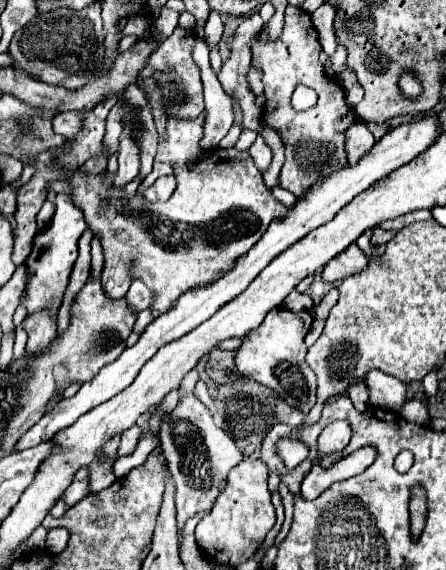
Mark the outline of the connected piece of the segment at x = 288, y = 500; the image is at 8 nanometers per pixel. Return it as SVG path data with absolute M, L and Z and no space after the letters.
M279 485L279 492L282 498L282 503L285 511L285 519L282 524L281 530L278 533L275 539L275 545L278 547L280 543L285 539L288 531L290 530L290 526L293 521L293 511L294 511L294 495L290 493L289 489L286 485Z

